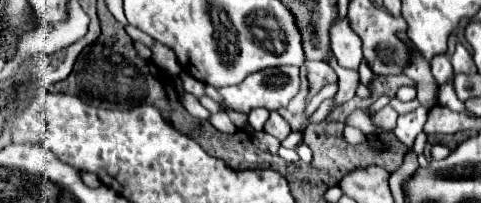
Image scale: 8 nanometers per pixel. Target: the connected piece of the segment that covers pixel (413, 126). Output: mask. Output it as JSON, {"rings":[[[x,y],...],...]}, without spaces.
{"rings":[[[421,106],[421,108],[417,108],[415,112],[409,112],[409,114],[405,114],[405,116],[399,116],[397,128],[391,130],[391,134],[395,134],[395,138],[397,138],[399,142],[403,142],[407,148],[411,148],[415,136],[423,130],[423,126],[425,126],[425,122],[427,122],[427,112],[429,112],[429,110]]]}

